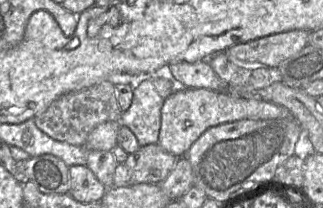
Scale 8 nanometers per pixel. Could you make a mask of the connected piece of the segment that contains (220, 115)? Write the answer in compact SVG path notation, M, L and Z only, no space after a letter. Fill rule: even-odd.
M178 87L164 101L161 109L161 127L158 144L171 154L182 157L191 145L210 127L241 119L292 118L284 106L258 98L243 98L229 92L205 88Z

